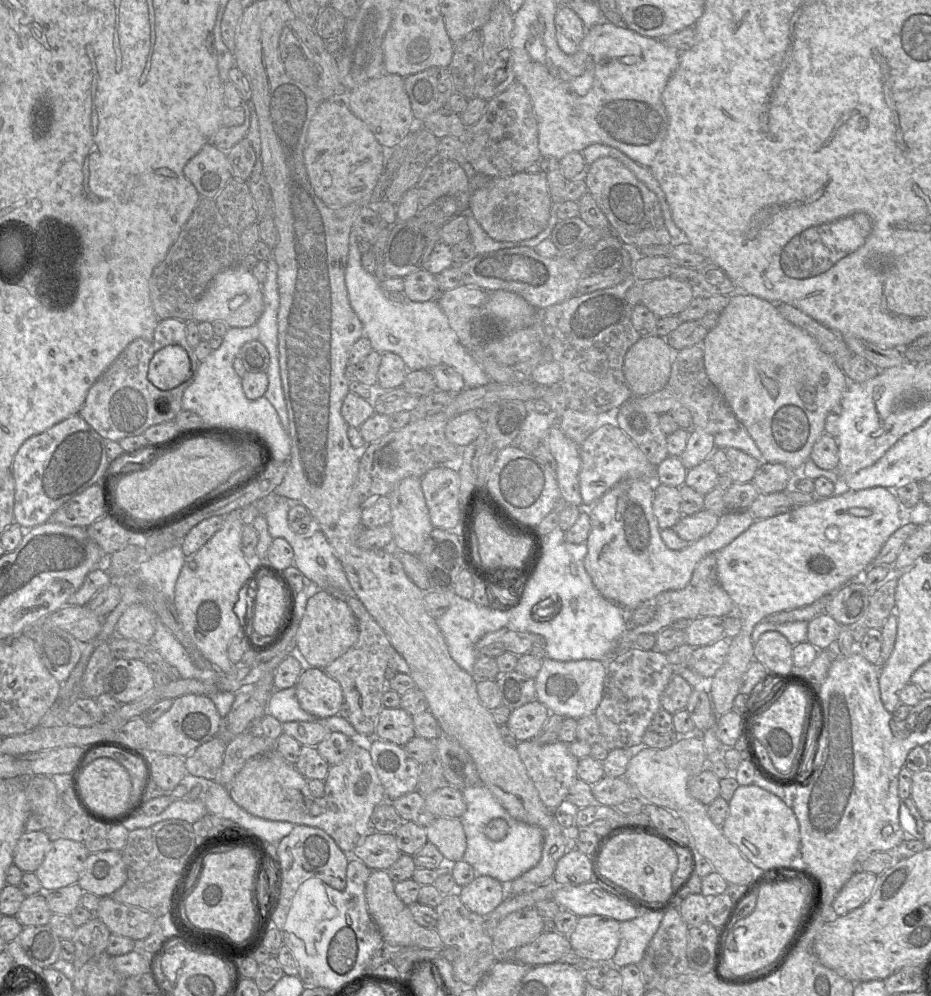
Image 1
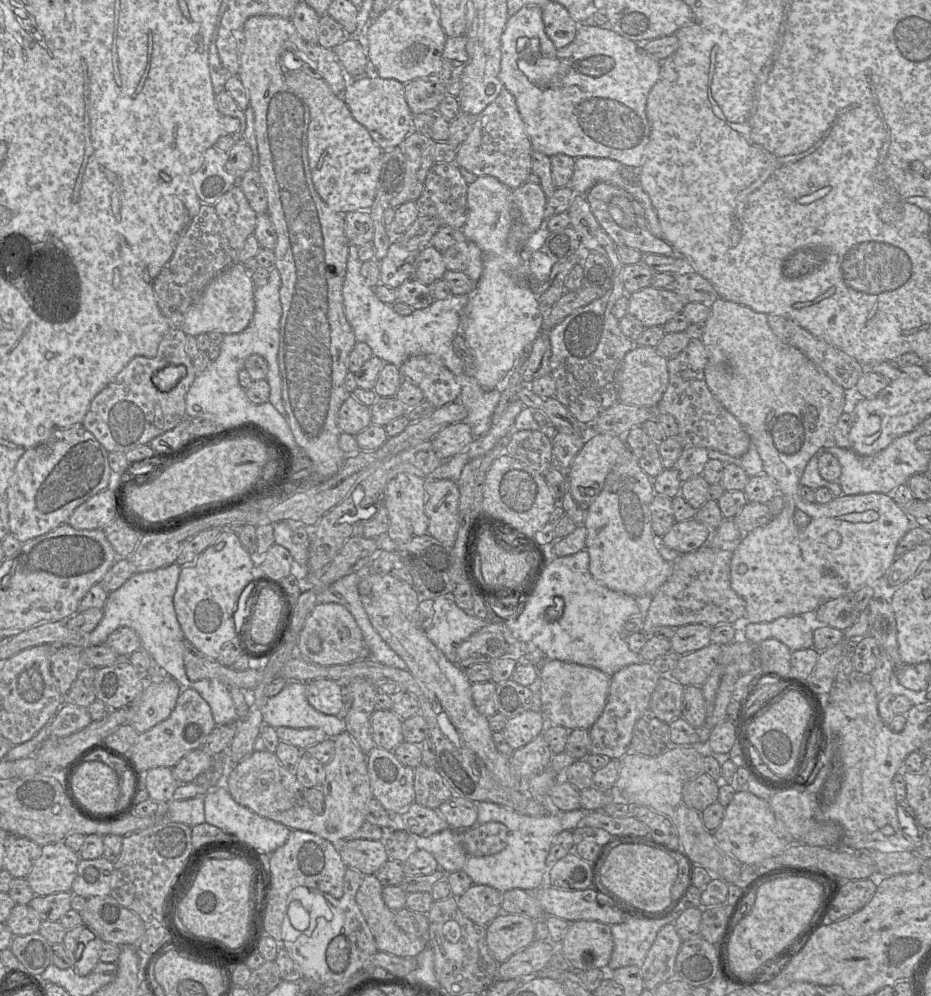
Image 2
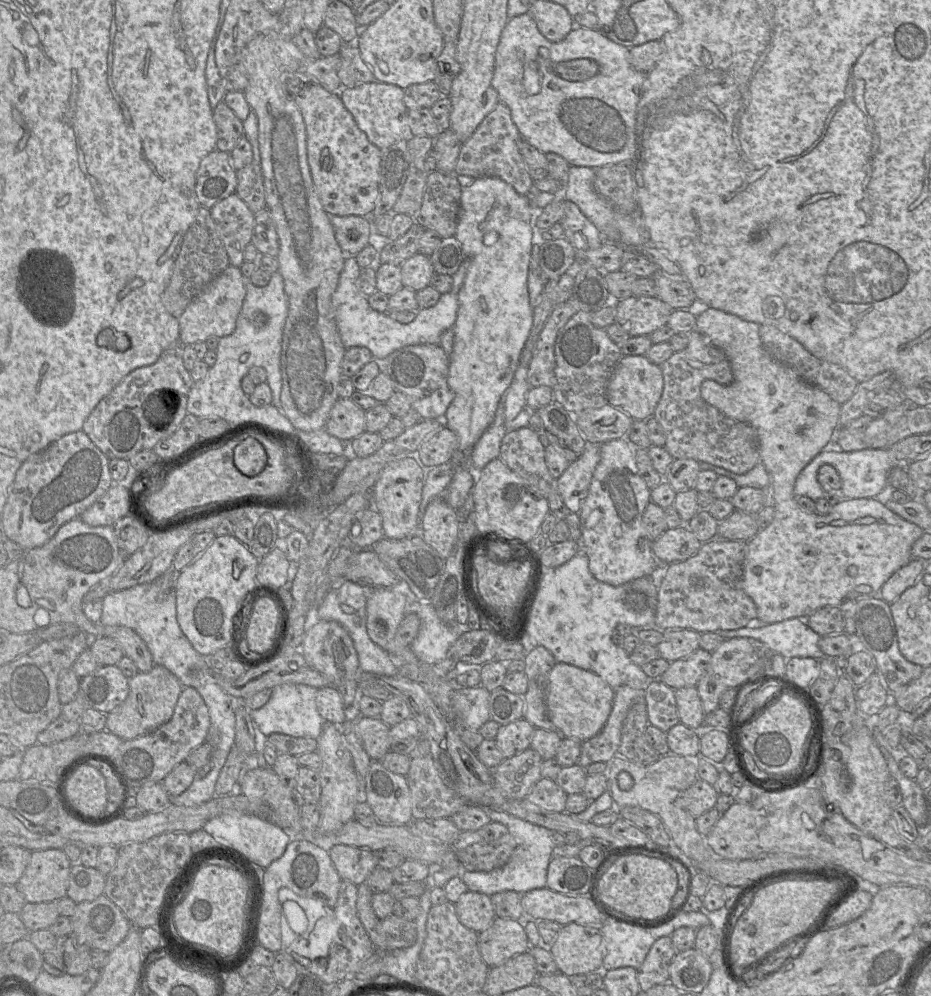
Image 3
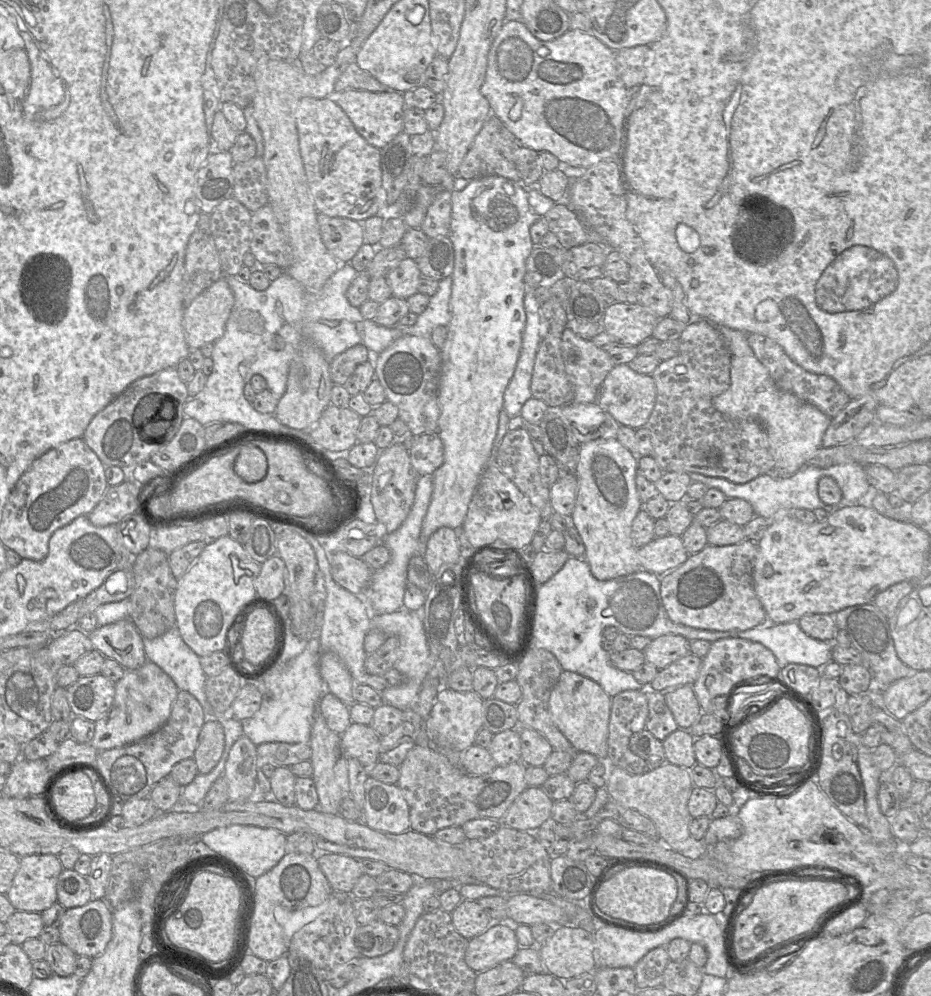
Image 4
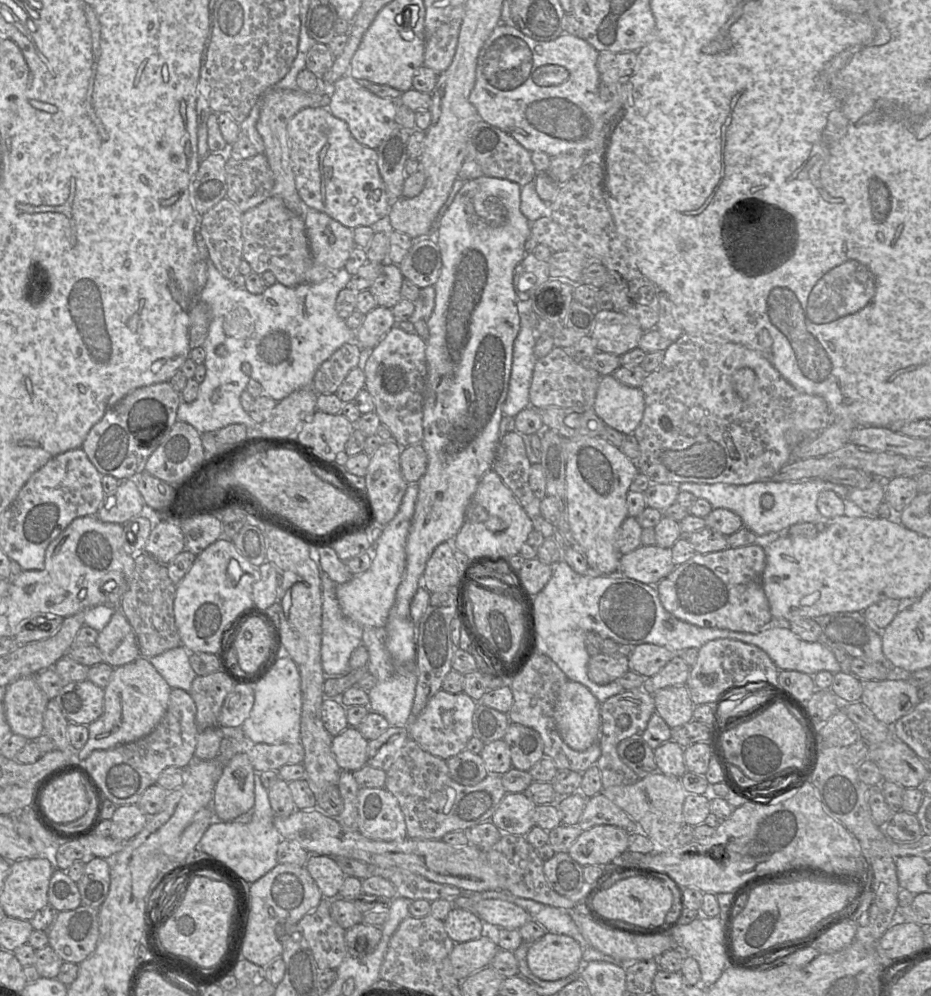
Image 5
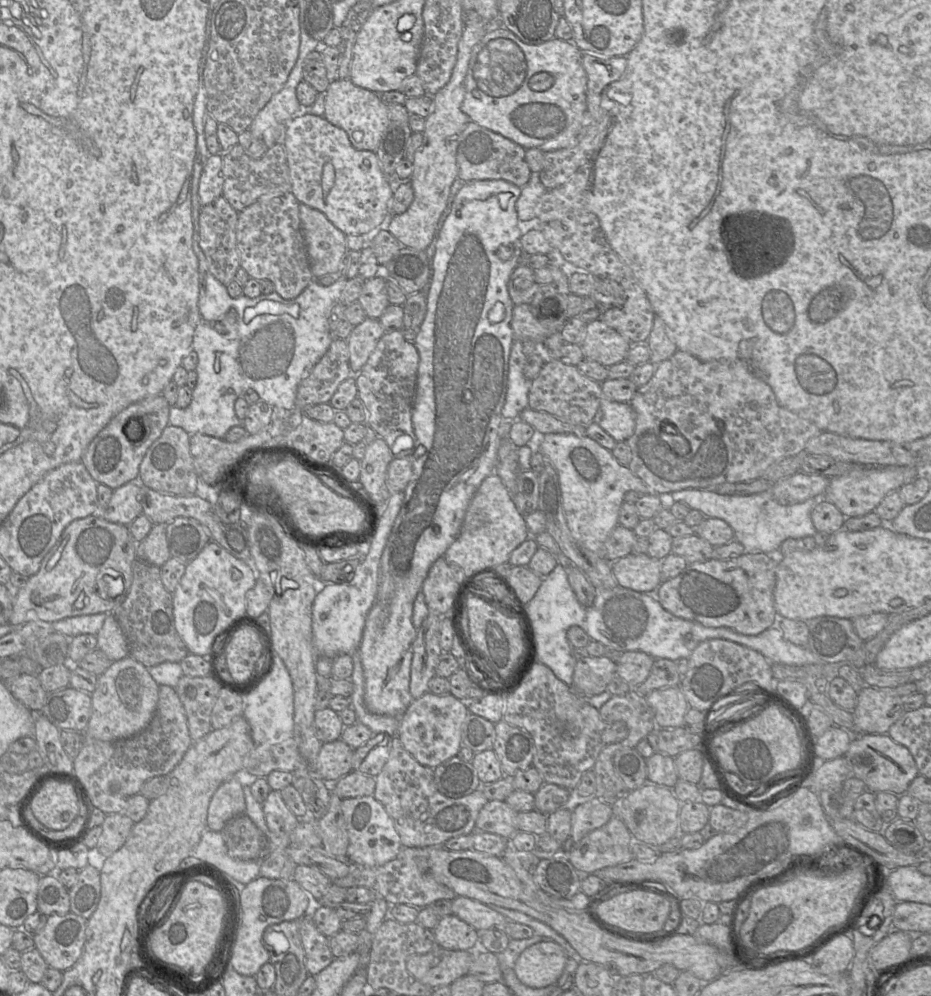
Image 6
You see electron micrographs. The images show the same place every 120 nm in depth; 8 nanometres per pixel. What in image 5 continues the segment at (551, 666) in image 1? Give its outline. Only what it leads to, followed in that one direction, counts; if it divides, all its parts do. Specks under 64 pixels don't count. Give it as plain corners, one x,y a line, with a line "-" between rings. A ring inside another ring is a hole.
568,679
562,686
554,719
559,734
572,749
584,751
599,742
601,704
583,684

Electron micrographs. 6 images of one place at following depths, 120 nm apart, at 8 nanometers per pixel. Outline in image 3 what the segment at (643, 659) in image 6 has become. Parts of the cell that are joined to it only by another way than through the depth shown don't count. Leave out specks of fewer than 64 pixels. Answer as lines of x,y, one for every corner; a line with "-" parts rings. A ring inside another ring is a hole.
691,629
662,630
663,637
656,645
660,657
669,662
686,657
700,648
701,633

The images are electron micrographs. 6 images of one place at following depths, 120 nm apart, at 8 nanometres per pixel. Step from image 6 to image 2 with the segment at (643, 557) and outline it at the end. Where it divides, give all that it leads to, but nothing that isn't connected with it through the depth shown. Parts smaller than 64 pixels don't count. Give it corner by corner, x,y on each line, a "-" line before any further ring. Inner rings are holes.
690,519
675,522
662,540
667,547
681,554
687,554
708,544
712,533
713,530
705,524
696,519

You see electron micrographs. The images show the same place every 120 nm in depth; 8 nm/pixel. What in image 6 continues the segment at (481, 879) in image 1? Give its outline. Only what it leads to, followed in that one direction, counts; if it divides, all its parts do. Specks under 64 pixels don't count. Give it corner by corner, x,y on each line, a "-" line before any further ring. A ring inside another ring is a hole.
455,915
440,918
432,931
437,946
447,950
476,949
479,940
479,932

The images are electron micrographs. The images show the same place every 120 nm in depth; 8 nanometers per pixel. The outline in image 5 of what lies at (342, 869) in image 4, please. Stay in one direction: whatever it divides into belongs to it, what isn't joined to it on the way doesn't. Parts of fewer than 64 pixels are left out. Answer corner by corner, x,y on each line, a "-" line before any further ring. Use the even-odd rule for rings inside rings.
310,855
305,867
324,898
335,899
339,896
346,876
333,857

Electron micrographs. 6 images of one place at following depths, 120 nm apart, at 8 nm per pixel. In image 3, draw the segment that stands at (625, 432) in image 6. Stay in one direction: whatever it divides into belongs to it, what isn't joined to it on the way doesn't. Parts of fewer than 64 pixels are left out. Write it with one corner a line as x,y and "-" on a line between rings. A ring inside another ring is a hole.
645,355
623,356
618,362
606,389
608,404
627,413
634,421
652,417
663,392
663,375
659,365
653,364

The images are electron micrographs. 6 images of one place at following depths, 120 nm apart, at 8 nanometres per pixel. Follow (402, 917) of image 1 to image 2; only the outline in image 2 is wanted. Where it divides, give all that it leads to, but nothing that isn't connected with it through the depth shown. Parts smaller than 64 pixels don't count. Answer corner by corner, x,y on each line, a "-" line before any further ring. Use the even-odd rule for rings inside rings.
374,874
363,876
356,893
356,902
366,920
378,951
387,952
400,957
416,957
427,945
426,937
416,937
402,931
395,923
395,912
390,910
382,897
383,886

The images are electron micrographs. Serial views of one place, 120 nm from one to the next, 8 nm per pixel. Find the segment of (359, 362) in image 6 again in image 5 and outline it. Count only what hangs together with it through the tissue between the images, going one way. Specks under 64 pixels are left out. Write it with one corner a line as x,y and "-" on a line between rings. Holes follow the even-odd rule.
376,306
365,314
363,323
356,330
356,343
362,350
372,350
395,325
391,309

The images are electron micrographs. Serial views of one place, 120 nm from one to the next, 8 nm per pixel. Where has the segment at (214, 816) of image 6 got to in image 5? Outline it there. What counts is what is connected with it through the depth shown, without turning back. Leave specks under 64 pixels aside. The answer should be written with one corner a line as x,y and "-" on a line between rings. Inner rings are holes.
243,752
224,766
211,801
216,820
230,822
251,813
255,804
255,773

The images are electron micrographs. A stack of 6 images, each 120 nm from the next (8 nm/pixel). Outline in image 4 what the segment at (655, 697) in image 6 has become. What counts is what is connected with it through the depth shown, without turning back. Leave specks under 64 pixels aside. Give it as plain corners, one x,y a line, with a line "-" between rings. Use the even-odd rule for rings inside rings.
684,684
668,691
660,691
664,693
665,702
671,711
678,728
689,729
702,713
702,709
697,700
692,684

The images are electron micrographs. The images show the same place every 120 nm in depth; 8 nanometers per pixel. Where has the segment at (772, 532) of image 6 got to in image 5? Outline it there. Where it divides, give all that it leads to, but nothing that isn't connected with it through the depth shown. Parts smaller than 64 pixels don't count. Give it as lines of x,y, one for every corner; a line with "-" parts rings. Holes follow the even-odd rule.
821,478
783,482
761,480
746,485
727,483
697,484
691,482
679,484
680,492
690,492
696,498
707,500
713,509
725,508
736,513
742,519
743,526
751,530
757,537
762,537
772,532
784,533
792,525
800,523
824,526
828,521
817,508
819,494
824,490
831,490
846,501
849,489
844,485
834,484
-
764,494
771,494
774,498
774,504
769,509
761,506
761,497

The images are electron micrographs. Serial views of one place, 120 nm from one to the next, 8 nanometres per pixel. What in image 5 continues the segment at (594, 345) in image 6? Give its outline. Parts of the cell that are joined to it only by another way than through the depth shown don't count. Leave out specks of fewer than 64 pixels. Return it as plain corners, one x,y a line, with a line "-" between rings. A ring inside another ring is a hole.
613,309
596,313
589,336
599,352
621,356
638,346
643,333
628,316

